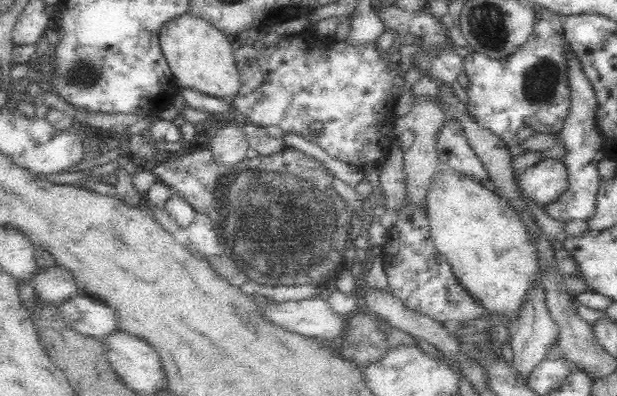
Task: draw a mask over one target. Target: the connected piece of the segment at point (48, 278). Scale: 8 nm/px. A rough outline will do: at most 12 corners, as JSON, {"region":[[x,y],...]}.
{"region":[[59,265],[39,268],[42,300],[63,304],[83,293],[77,275]]}

